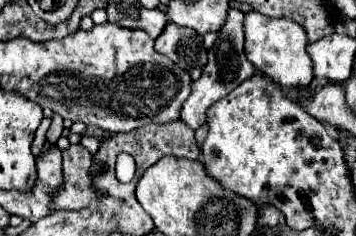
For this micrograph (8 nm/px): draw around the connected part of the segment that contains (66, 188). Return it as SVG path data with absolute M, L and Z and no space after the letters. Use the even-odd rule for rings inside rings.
M81 144L69 146L63 152L63 182L51 196L55 210L81 210L97 198L91 178L93 156Z

